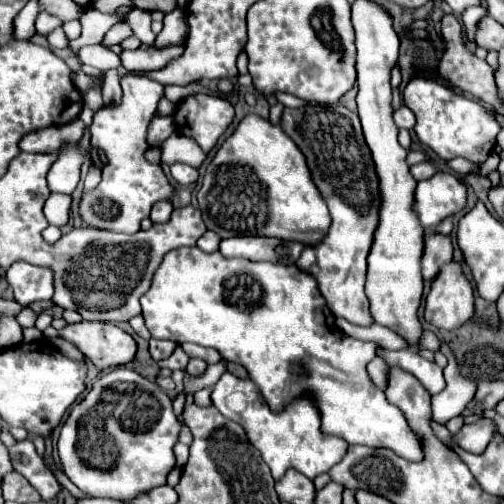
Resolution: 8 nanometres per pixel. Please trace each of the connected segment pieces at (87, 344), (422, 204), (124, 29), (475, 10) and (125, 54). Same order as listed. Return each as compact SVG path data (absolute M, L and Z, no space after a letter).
M80 321L78 325L66 325L62 330L55 330L52 326L49 326L42 333L47 339L59 336L68 339L70 343L74 343L82 351L82 355L88 357L94 363L94 367L100 373L104 373L108 367L118 367L118 365L130 363L136 357L136 351L138 351L138 345L136 345L132 335L128 335L120 327L116 327L112 323L104 323L104 321L94 321L94 323Z
M438 171L434 177L424 179L416 185L414 211L416 211L416 215L420 219L420 225L424 229L434 229L444 217L462 211L464 205L466 205L466 185L456 175L452 175L448 171Z
M122 21L111 27L111 29L106 33L102 44L105 46L120 44L123 40L132 35L133 33L130 27Z
M482 5L466 7L466 11L462 13L462 23L464 23L464 27L466 27L466 35L468 35L468 39L472 39L474 29L476 29L476 21L478 21L480 17L484 17L484 15L486 15L486 11L484 11Z
M182 45L180 47L168 47L166 51L156 51L154 47L146 49L136 49L136 51L122 51L120 61L124 67L134 67L142 71L156 71L168 63L168 59L180 57L182 55Z

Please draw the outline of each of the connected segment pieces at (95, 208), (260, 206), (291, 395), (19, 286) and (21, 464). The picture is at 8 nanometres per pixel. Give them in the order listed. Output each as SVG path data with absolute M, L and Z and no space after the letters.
M142 77L120 79L124 97L118 107L102 107L94 113L90 125L92 147L100 147L108 155L108 165L102 169L102 181L92 193L82 195L80 215L82 219L96 227L112 233L136 233L140 221L150 215L150 209L158 201L172 201L176 189L170 185L168 177L162 173L160 165L152 165L144 159L146 129L150 119L156 115L158 101L164 95L164 87L156 81L144 81Z
M246 115L236 125L236 131L220 145L216 157L206 167L204 183L198 191L198 205L206 227L222 239L236 235L266 235L312 245L326 235L330 225L328 207L310 179L304 155L278 125L272 125L260 115Z
M180 247L164 255L162 265L154 273L150 291L142 295L140 305L152 339L170 339L174 343L196 343L218 349L224 359L248 369L250 379L260 387L266 403L274 411L280 411L288 401L296 399L296 395L310 393L320 407L324 433L344 437L348 443L386 447L414 463L424 459L422 437L412 431L404 413L388 403L384 391L378 389L366 373L366 365L374 359L378 345L346 337L336 327L334 317L330 317L316 279L296 265L226 259L220 251L208 255L198 247Z
M18 261L7 270L6 278L14 299L24 307L34 301L48 301L54 295L54 271L48 267Z
M28 439L18 441L16 445L8 447L8 451L10 451L14 471L22 473L30 481L30 485L42 495L44 501L58 497L58 493L62 491L62 485L56 481L52 471L44 465L44 461L38 455L32 441L28 441Z

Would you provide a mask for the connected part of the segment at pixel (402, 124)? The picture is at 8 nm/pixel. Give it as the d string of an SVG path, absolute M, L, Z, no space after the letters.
M402 105L400 109L396 109L392 117L394 117L394 123L398 125L398 129L408 129L410 131L414 127L414 123L416 123L414 121L414 113L406 105Z

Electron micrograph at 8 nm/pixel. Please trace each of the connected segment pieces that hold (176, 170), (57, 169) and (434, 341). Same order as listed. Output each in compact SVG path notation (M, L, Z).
M174 163L170 167L170 173L180 185L190 185L198 179L198 171L192 165L186 165L186 163Z
M66 147L48 171L48 187L54 193L72 193L80 181L82 151L80 147Z
M424 325L424 331L422 331L422 337L420 337L420 349L430 349L430 351L436 351L440 347L440 339L436 337L436 333Z

